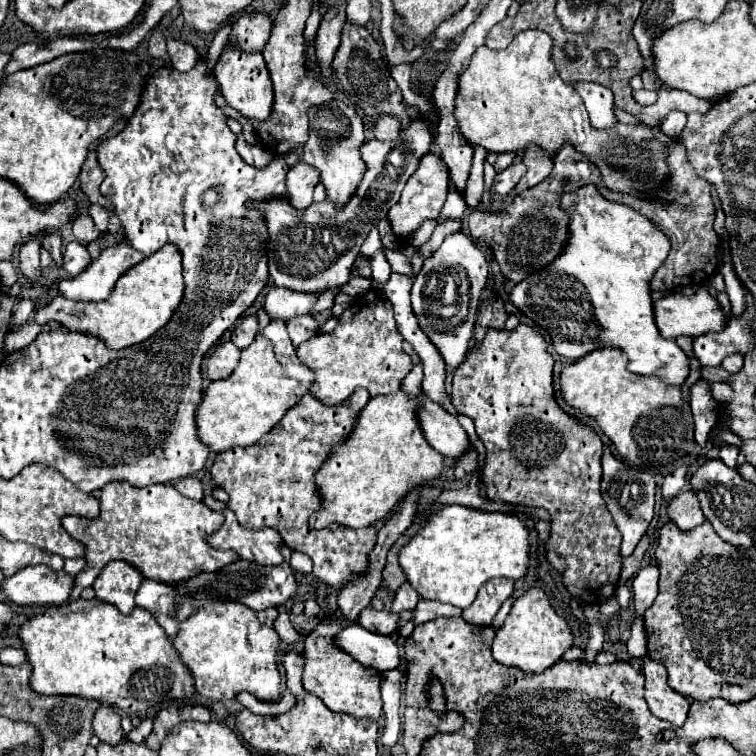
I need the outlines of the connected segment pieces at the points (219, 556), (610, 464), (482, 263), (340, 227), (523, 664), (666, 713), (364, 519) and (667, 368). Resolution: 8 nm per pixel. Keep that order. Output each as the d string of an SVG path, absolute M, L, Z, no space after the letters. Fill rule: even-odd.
M109 482L101 488L99 506L101 514L97 520L65 516L61 522L63 528L85 546L85 568L75 578L71 600L77 600L83 588L93 586L103 566L111 560L125 560L145 578L167 584L175 584L179 578L191 578L191 574L219 570L219 566L237 560L229 550L209 548L205 540L219 530L225 516L209 510L203 502L185 498L171 484L135 488L127 482Z
M609 448L603 450L603 480L601 480L601 496L623 534L621 544L621 556L631 556L635 546L639 544L641 536L647 532L647 526L653 518L653 506L655 506L655 480L651 480L651 474L637 472L635 468L629 468L625 462L617 460Z
M463 232L451 234L445 238L441 248L423 262L419 270L413 290L411 290L411 304L413 312L419 320L421 330L429 336L429 340L437 346L447 368L457 368L467 352L467 344L473 336L477 304L481 298L481 290L487 282L487 260L483 252L471 242L469 236ZM455 304L455 312L439 312L443 306Z
M369 140L361 146L361 158L367 166L353 198L337 208L331 200L311 204L307 210L295 210L287 200L267 200L249 204L263 212L269 228L269 274L281 288L305 294L321 294L331 286L343 286L349 280L351 266L359 254L369 230L379 224L389 208L399 200L407 178L417 168L423 148L415 142ZM361 198L361 200L359 200Z
M531 588L513 602L513 608L505 618L505 624L495 634L491 650L495 662L503 666L515 666L527 674L539 674L553 666L561 658L561 654L571 646L573 634L569 624L555 614L555 610L549 604L549 596L543 590Z
M645 656L643 676L645 676L645 700L649 704L651 714L671 722L677 728L683 726L689 712L689 702L685 696L681 696L669 686L665 666Z
M403 390L375 396L363 406L357 422L345 442L335 444L315 474L321 508L309 516L309 526L319 530L337 522L345 528L365 528L395 510L401 494L411 486L429 482L443 470L443 456L423 440L415 418L417 400L407 398Z
M583 186L579 190L575 190L575 194L563 194L561 198L561 206L563 210L571 216L571 226L569 226L569 242L561 254L561 258L555 260L555 264L551 264L547 270L541 270L539 274L533 274L531 278L525 278L523 282L519 282L511 292L509 292L509 302L521 312L525 314L527 318L531 318L537 326L545 328L551 336L551 342L553 342L553 348L559 356L563 358L569 358L569 360L577 360L585 354L589 354L591 350L595 348L621 348L625 354L627 354L627 370L633 372L633 374L643 374L643 376L657 376L659 380L663 380L665 384L671 384L671 386L683 386L687 376L689 376L689 360L687 356L683 354L683 350L677 346L675 340L671 338L661 338L659 336L659 330L655 326L655 318L653 318L653 300L649 296L651 288L649 288L649 280L651 276L655 274L655 270L665 262L667 254L669 254L669 242L667 242L667 236L663 236L663 232L657 230L657 226L653 222L647 222L647 218L643 218L641 214L637 214L633 208L629 206L623 206L623 204L615 204L615 202L609 202L605 200L599 190L595 186Z

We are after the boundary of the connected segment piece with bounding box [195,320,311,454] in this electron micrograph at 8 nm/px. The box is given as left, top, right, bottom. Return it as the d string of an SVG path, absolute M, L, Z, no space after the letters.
M273 320L245 350L241 350L241 360L233 374L225 380L215 380L205 388L201 404L195 410L197 436L215 454L233 446L251 446L267 434L295 402L299 402L309 384L311 370L299 362L297 352L287 338L285 322Z

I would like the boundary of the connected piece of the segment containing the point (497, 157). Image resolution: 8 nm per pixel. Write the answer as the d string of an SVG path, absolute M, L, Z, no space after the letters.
M491 152L487 154L487 162L493 164L493 168L497 172L503 172L505 168L509 168L511 162L513 162L513 158L515 158L515 154L491 154Z

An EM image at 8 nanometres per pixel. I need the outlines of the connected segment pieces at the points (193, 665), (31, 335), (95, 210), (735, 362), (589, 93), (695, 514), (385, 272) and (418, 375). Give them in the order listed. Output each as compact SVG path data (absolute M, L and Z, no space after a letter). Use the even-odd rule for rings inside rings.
M215 602L211 606L203 606L203 610L197 610L181 622L179 632L173 638L173 648L189 668L195 692L217 702L231 700L243 690L263 702L277 700L281 686L277 666L279 636L273 630L277 614L277 608L255 612L247 610L247 606L239 606L239 602ZM237 638L247 640L237 642Z
M27 322L27 324L19 326L17 330L13 330L5 336L5 350L15 352L15 350L31 344L37 338L39 332L41 332L41 326L35 324L35 322Z
M91 204L91 206L87 208L87 212L89 212L89 216L93 218L97 230L99 230L101 234L105 234L105 232L107 232L107 222L109 222L109 218L107 218L107 210L101 208L101 206L97 206L97 204Z
M736 353L726 357L721 364L730 374L734 374L735 372L739 372L743 367L744 357L741 354Z
M575 82L575 90L579 96L585 100L591 124L595 128L609 128L617 124L617 118L613 114L613 100L611 100L611 90L599 84L591 82Z
M691 490L677 494L669 502L667 514L669 514L669 520L675 522L679 530L691 530L705 522L703 512L699 510L699 502L695 502L695 494L691 494Z
M375 252L371 258L369 258L369 266L371 266L371 278L379 284L387 282L389 274L391 274L391 268L389 268L389 262L385 258L383 252Z
M419 362L419 364L415 364L413 370L403 378L401 388L403 388L411 398L415 398L415 396L421 392L421 380L423 380L423 366L421 366L421 362Z

